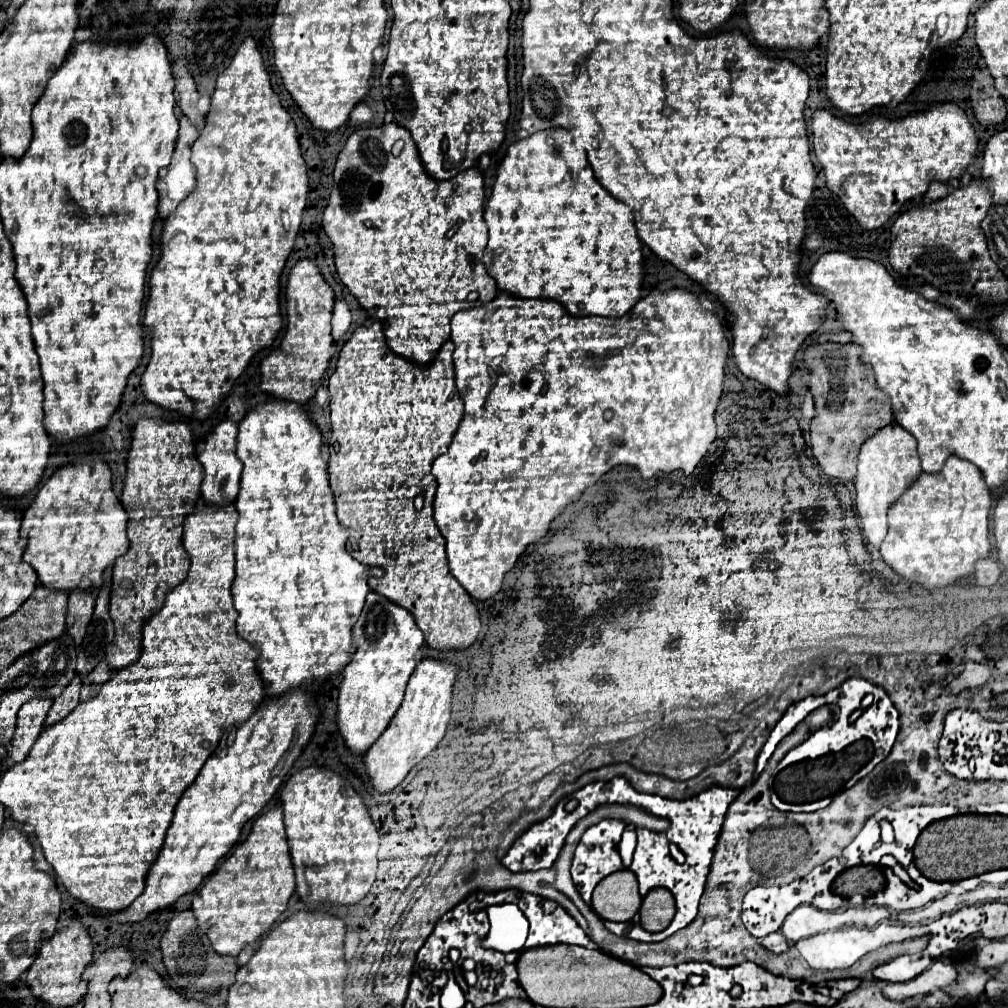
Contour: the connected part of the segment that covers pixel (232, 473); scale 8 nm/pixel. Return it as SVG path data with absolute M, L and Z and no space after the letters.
M224 419L220 421L214 431L206 437L204 449L198 453L198 461L204 467L204 481L202 481L202 495L206 503L220 505L220 501L234 501L238 493L238 481L242 473L242 461L236 457L236 421Z

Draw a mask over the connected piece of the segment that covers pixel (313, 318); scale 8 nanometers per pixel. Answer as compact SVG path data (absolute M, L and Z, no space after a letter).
M300 259L290 269L288 283L286 283L286 335L278 349L274 349L268 357L262 359L260 371L262 371L262 391L296 401L306 403L314 397L320 379L328 367L330 361L330 345L332 345L332 333L330 333L330 319L332 319L332 305L334 305L334 291L324 281L324 275L320 273L318 265L310 259Z

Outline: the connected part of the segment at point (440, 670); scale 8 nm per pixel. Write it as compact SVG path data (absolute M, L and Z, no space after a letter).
M422 659L406 687L404 701L396 715L392 717L390 725L378 737L378 741L366 751L366 769L372 779L374 789L380 793L392 791L408 771L418 765L444 737L446 725L450 721L450 703L452 703L452 687L456 683L460 667L450 663L448 659Z

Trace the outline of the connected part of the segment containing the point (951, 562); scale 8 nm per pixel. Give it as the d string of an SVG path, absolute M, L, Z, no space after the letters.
M950 455L938 473L922 471L918 479L892 503L888 509L888 533L880 545L882 559L904 579L922 583L928 589L946 587L960 577L974 573L974 563L980 557L988 557L988 515L992 495L986 487L982 471L966 459Z

